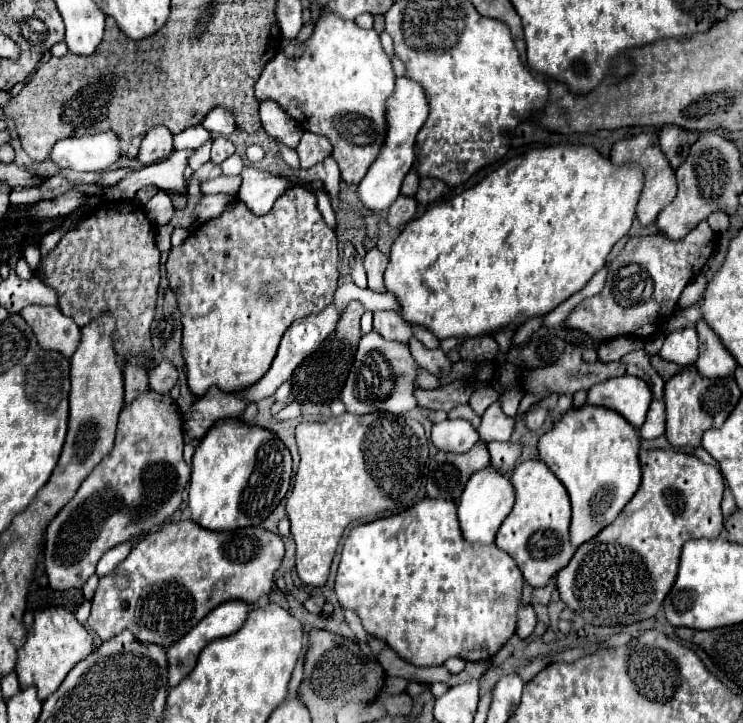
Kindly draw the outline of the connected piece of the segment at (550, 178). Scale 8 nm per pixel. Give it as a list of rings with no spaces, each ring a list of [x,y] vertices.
[[[558,145],[558,147],[546,147],[546,149],[532,149],[524,157],[514,157],[512,161],[504,163],[500,169],[484,177],[484,181],[474,185],[472,189],[466,189],[448,201],[432,205],[420,219],[410,221],[392,245],[390,263],[386,269],[386,291],[396,297],[400,305],[400,315],[404,317],[404,321],[428,329],[438,339],[480,337],[480,335],[494,333],[508,327],[516,329],[532,317],[544,317],[546,313],[550,313],[562,301],[578,293],[594,277],[594,273],[598,273],[606,265],[606,259],[612,247],[624,235],[628,235],[632,227],[640,191],[642,191],[642,173],[638,173],[638,169],[614,169],[614,165],[606,157],[602,157],[594,147]]]

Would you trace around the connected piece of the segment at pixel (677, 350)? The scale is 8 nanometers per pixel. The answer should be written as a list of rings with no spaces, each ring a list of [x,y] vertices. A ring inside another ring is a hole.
[[[680,329],[666,337],[660,353],[664,361],[672,361],[680,367],[692,365],[694,357],[698,357],[698,337],[696,329]]]

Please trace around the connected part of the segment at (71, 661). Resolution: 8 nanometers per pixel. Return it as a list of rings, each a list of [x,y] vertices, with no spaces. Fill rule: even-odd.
[[[46,609],[34,615],[34,623],[26,635],[26,643],[18,647],[18,661],[16,661],[16,675],[20,687],[26,689],[34,685],[38,689],[38,699],[46,701],[60,683],[66,679],[70,669],[86,659],[94,651],[92,635],[78,623],[74,613],[66,609]]]

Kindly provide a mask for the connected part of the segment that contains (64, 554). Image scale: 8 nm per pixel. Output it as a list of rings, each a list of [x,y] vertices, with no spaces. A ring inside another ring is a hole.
[[[148,389],[120,411],[112,451],[82,481],[72,501],[46,529],[44,567],[54,591],[82,589],[106,551],[126,541],[138,541],[172,517],[190,481],[182,447],[182,411],[168,393]]]

